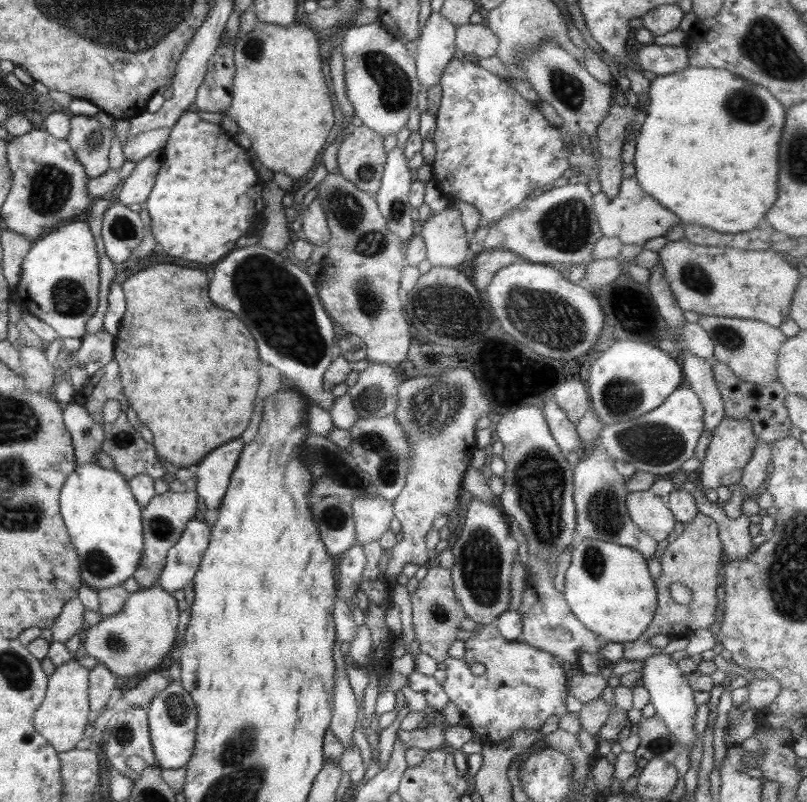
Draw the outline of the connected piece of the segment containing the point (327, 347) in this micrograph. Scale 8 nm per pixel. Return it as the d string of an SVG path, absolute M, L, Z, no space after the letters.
M257 243L232 250L214 266L209 294L216 306L234 312L250 328L260 360L277 368L311 404L329 411L335 397L323 390L323 377L336 355L334 322L322 306L314 281L285 254Z

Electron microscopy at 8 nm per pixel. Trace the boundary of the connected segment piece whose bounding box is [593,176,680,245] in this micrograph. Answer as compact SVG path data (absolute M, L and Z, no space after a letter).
M635 176L623 178L619 193L608 198L602 191L593 195L593 213L597 216L603 236L619 238L624 245L644 245L651 238L665 236L680 220L639 185Z

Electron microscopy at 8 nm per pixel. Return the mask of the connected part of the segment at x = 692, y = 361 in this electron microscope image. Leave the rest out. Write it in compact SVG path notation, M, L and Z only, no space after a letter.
M686 354L682 362L682 370L688 388L698 396L704 408L705 431L714 430L725 414L723 400L714 381L713 368L708 362L694 358L694 354Z

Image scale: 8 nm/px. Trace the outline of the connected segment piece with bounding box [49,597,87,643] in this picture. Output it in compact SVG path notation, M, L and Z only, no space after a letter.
M78 598L68 600L58 615L56 622L49 628L52 631L53 642L65 642L76 633L83 632L87 623L84 620L85 608Z

